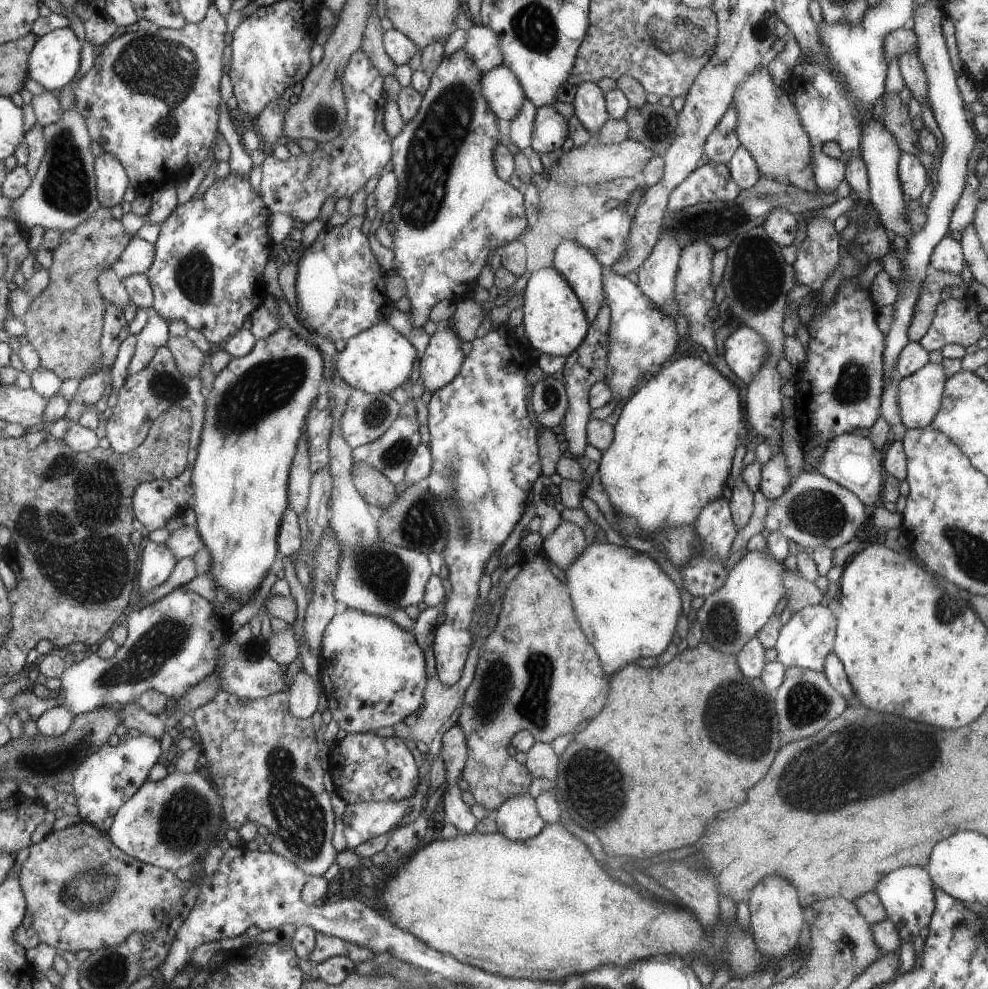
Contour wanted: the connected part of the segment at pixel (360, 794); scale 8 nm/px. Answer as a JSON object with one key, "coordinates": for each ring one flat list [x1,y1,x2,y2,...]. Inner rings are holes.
{"coordinates":[[371,732,347,733,328,750,328,772,334,792,346,803,397,802,410,799,417,786,415,762,398,737,381,737]]}

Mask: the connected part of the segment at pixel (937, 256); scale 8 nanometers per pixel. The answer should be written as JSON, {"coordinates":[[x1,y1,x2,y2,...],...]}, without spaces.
{"coordinates":[[943,236,929,256,928,268,929,271,957,274,963,268,964,259,961,242,956,236]]}

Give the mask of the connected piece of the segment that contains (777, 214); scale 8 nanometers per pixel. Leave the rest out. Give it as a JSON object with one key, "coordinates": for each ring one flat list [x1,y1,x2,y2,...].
{"coordinates":[[775,208,775,210,767,212,761,226,777,246,789,246,793,242,797,231,798,220,796,219,797,216,787,212,787,210]]}

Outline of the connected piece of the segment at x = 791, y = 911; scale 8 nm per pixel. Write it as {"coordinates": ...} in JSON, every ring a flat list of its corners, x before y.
{"coordinates":[[779,876,763,878,749,894,747,906,750,912,749,926,751,934,754,935,755,946,765,958,779,959,797,945,801,924,805,919,802,917,803,908,798,901,797,891,787,880]]}

